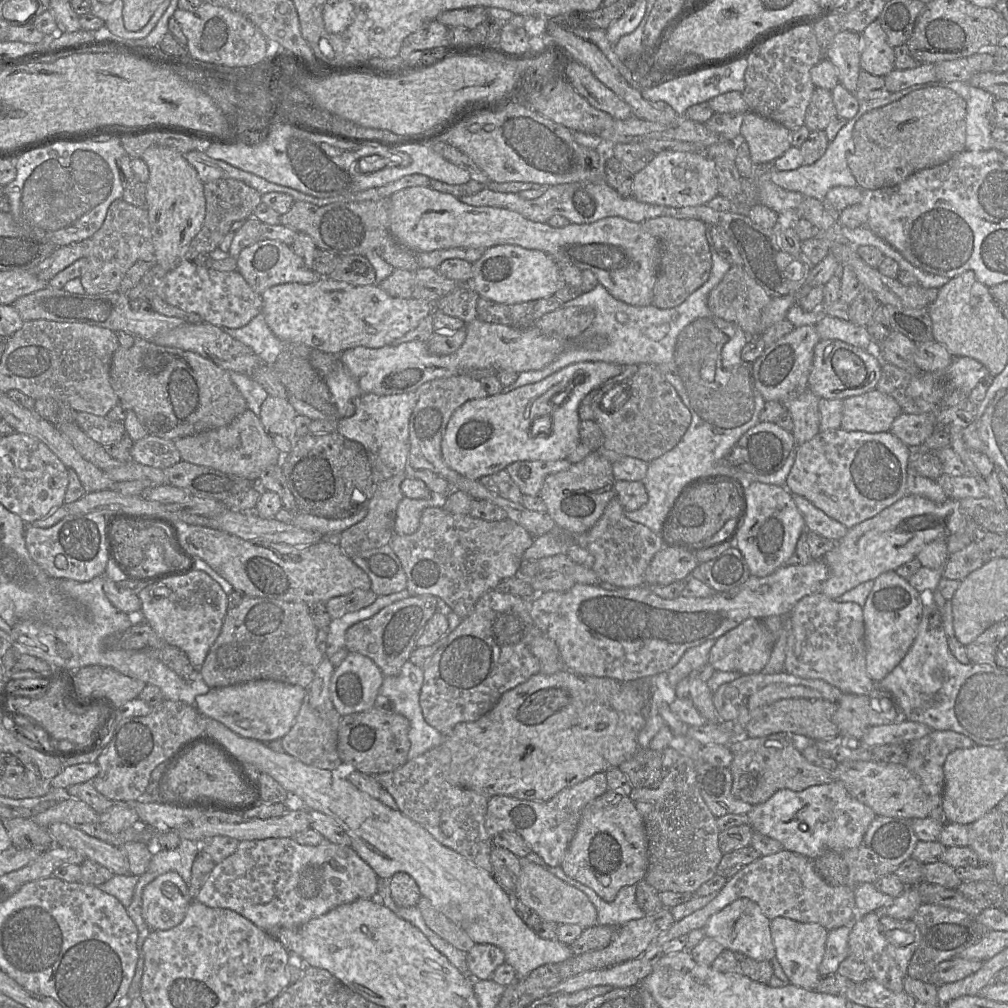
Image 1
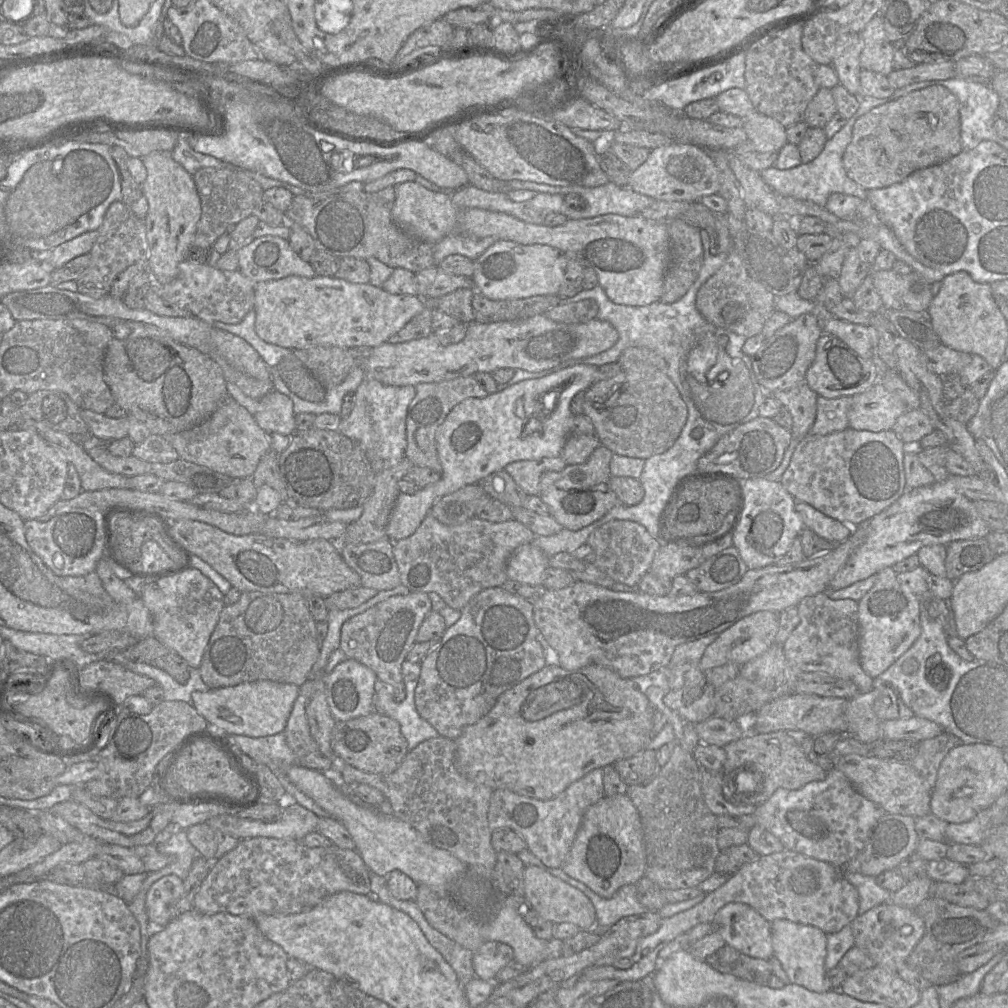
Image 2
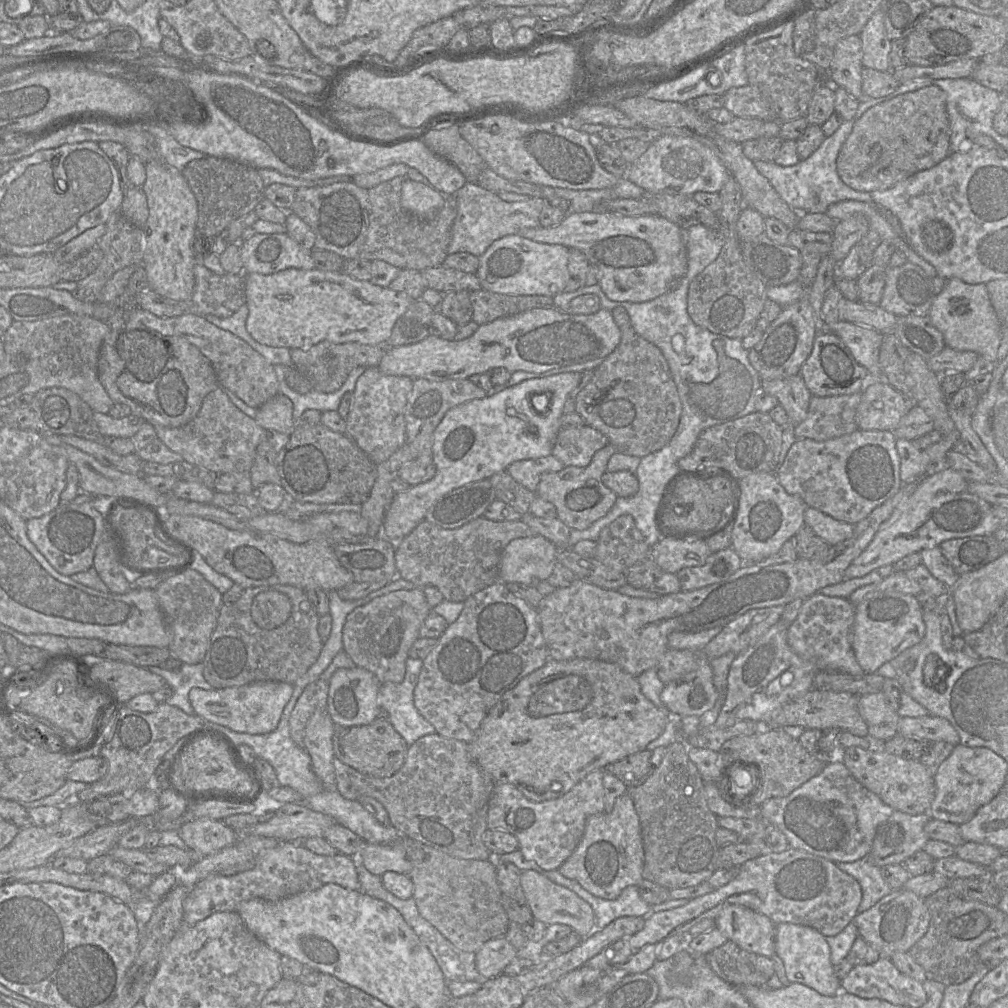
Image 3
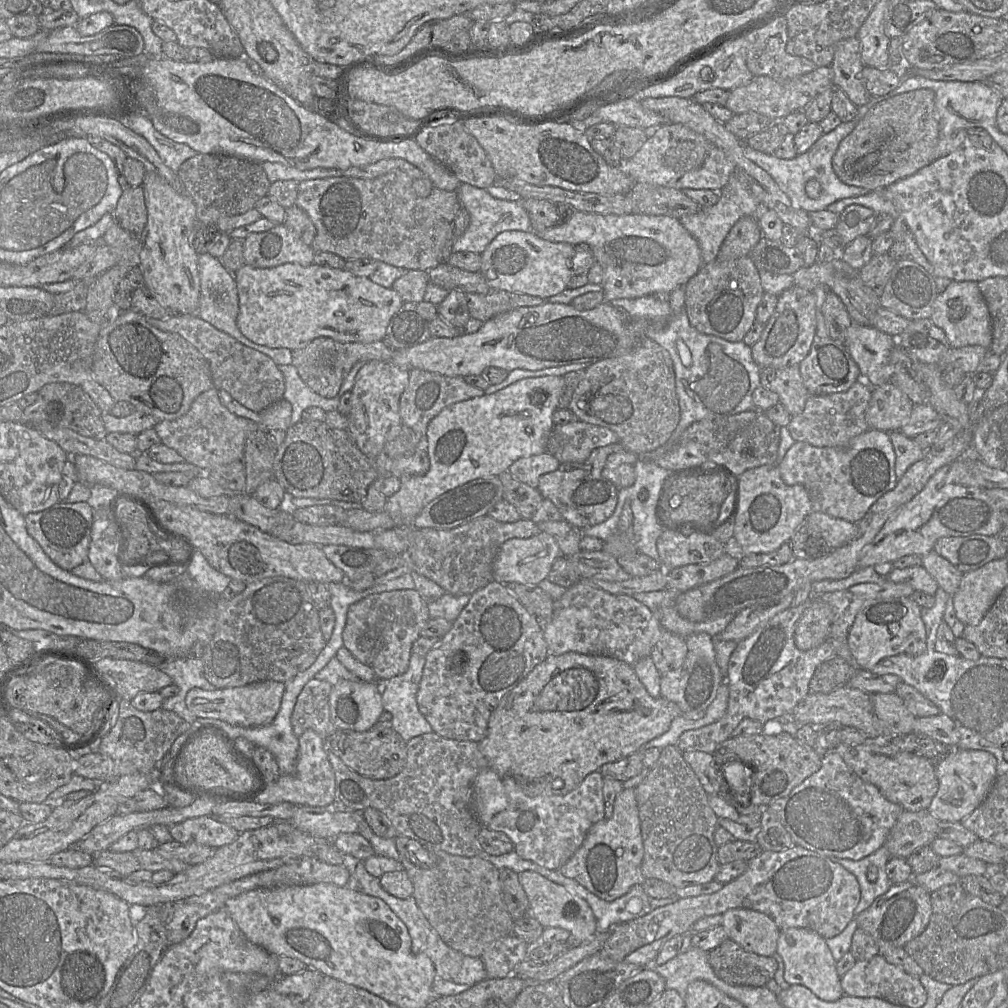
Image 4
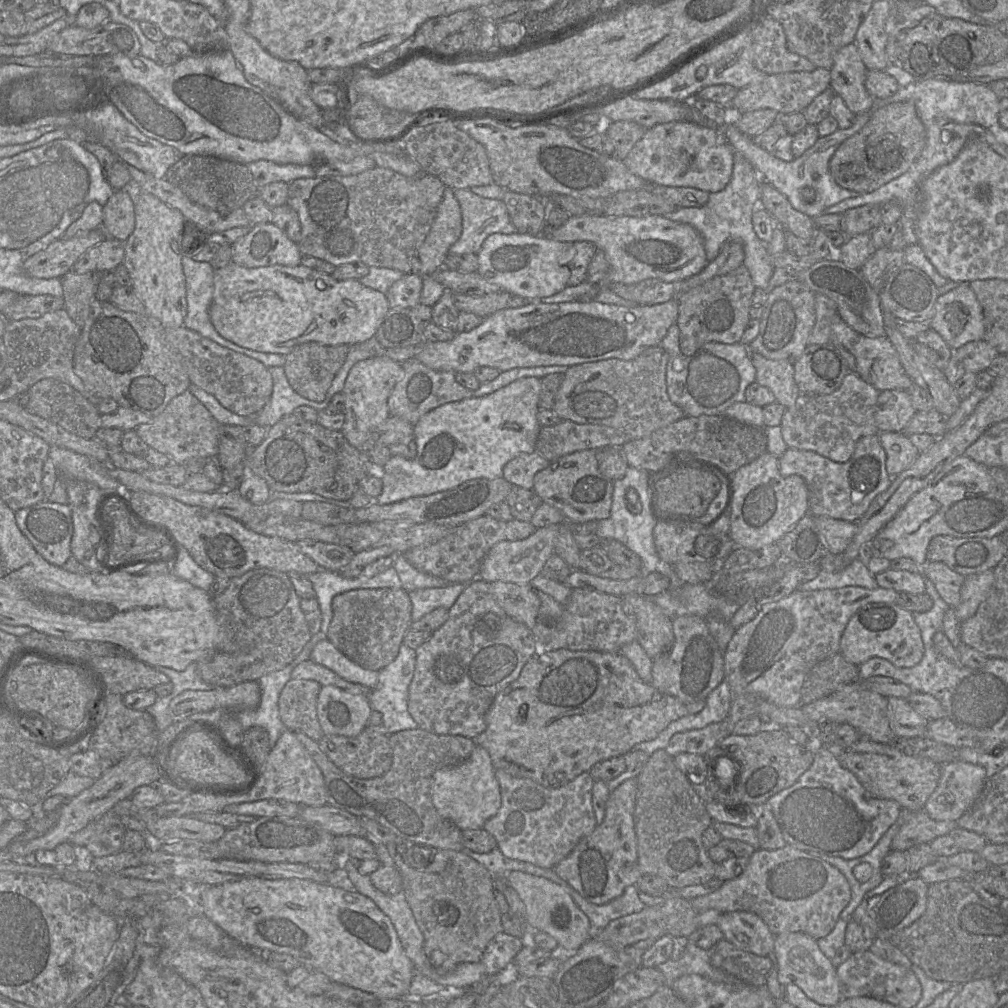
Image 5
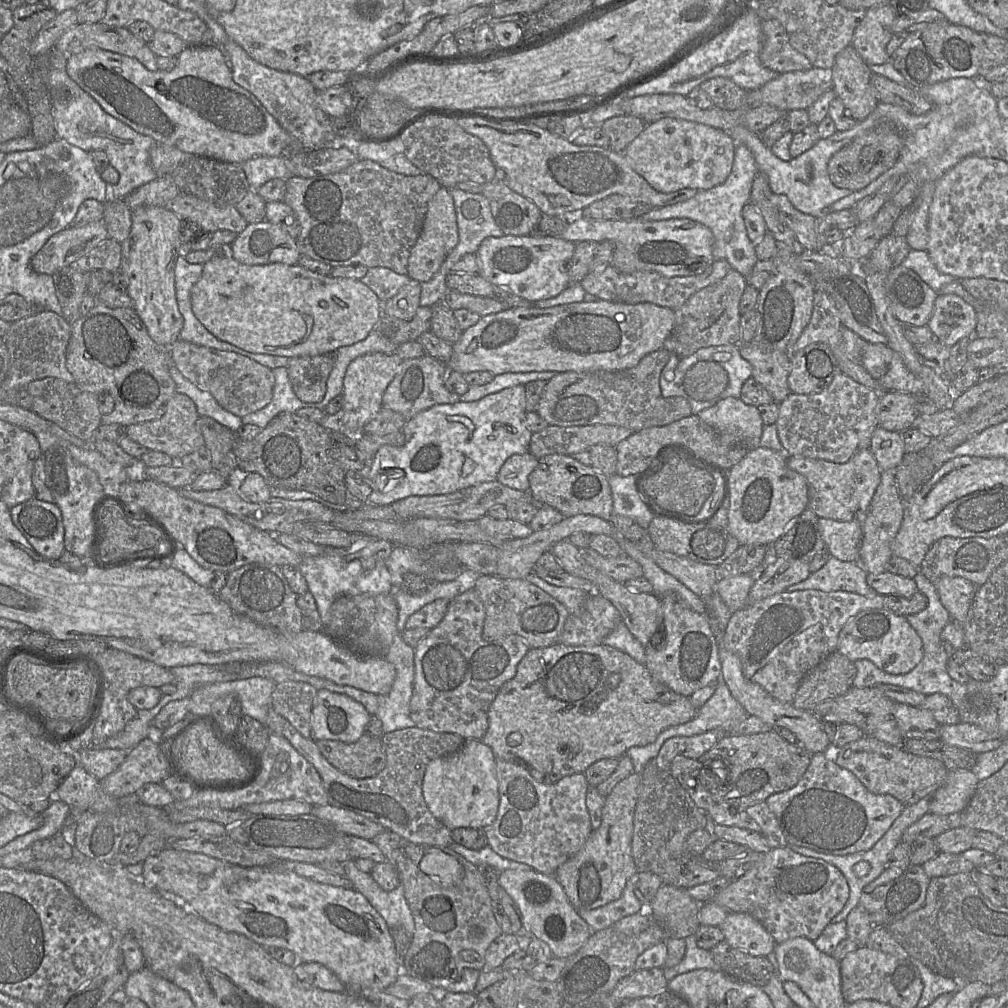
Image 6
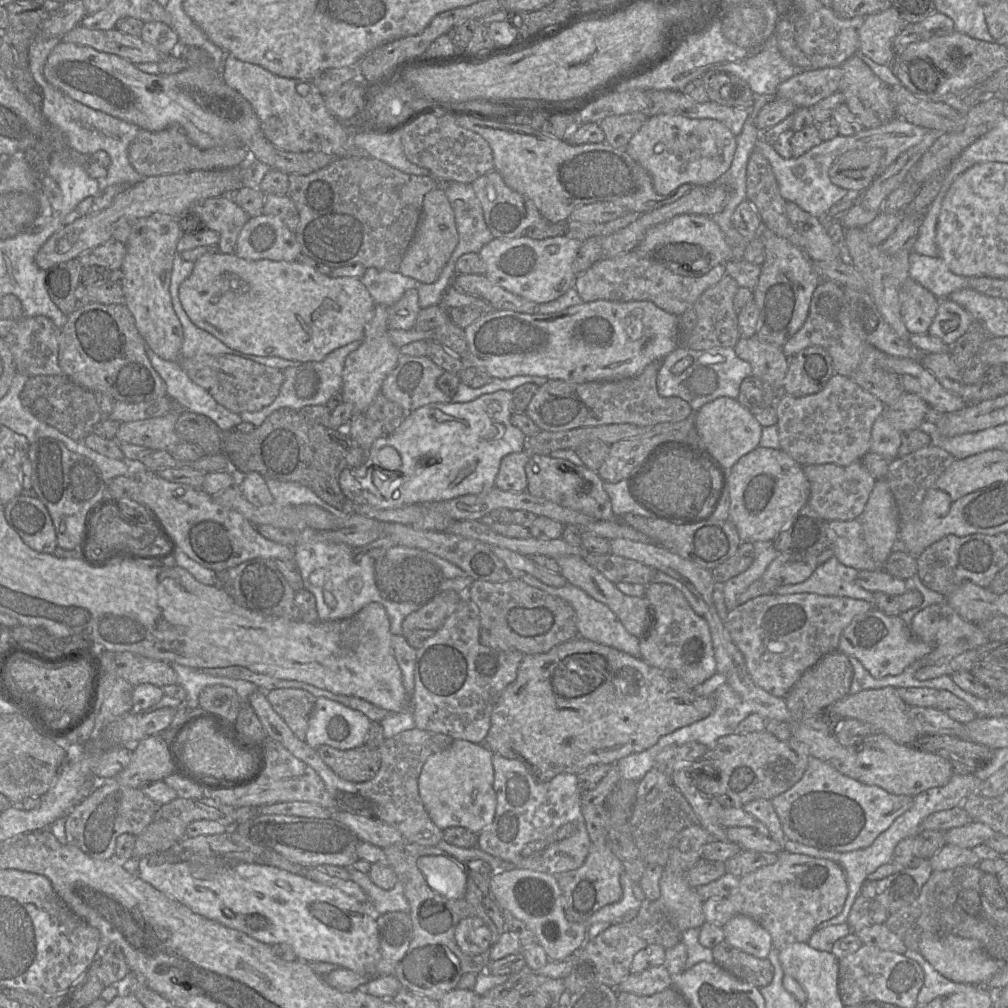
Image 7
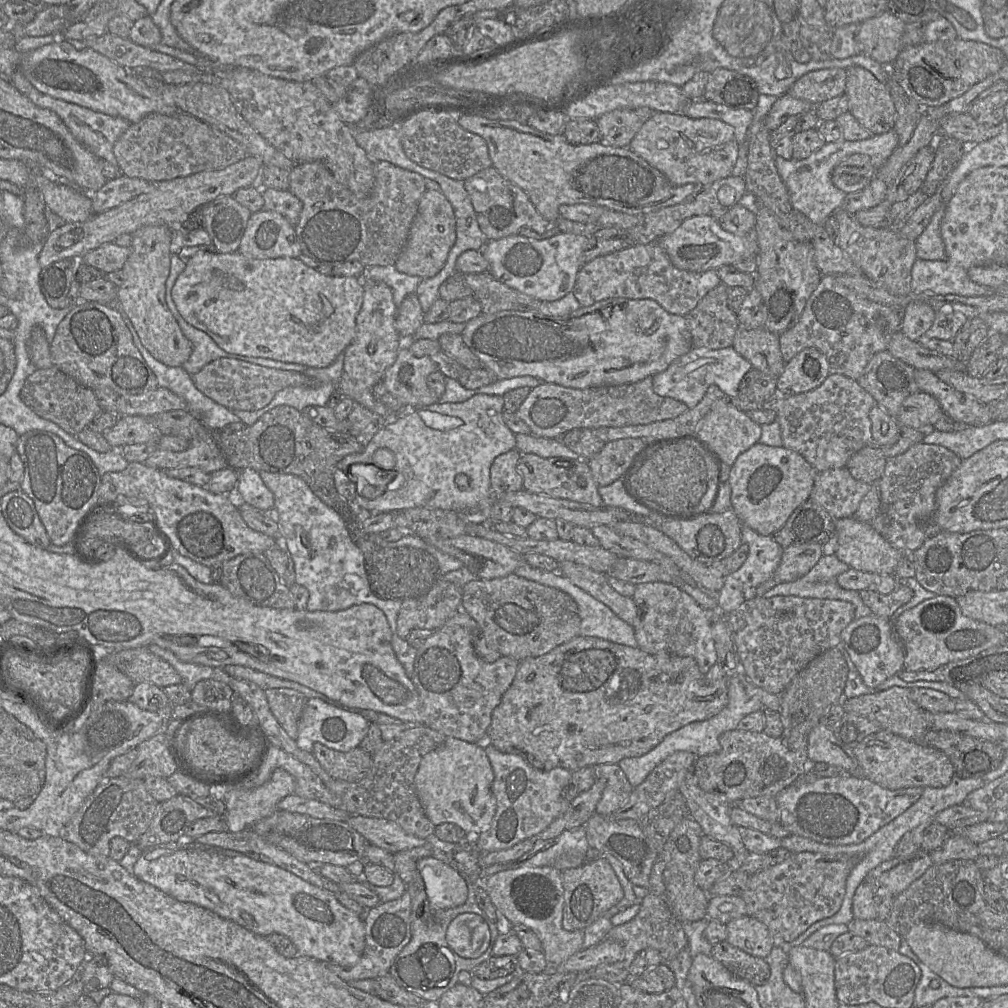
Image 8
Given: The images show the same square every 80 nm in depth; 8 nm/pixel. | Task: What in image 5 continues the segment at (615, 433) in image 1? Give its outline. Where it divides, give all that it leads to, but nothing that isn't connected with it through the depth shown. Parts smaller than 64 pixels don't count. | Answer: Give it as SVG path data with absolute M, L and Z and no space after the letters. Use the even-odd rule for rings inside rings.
M657 345L645 349L641 354L639 354L637 357L631 360L620 360L616 358L611 358L611 359L606 359L596 362L588 362L588 363L573 365L569 367L564 373L564 378L557 391L552 410L562 420L569 420L579 424L605 425L620 430L623 433L625 433L625 435L628 437L628 441L643 438L651 434L655 430L668 426L685 416L683 410L670 400L667 393L666 372L667 372L669 358L670 358L669 353L661 346Z

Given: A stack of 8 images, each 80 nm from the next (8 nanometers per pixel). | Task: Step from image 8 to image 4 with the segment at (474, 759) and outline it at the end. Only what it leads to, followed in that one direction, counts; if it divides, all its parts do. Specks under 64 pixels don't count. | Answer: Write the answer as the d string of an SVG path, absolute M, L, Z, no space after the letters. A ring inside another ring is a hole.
M490 767L483 768L472 783L471 808L475 816L483 827L487 827L491 818L506 806L501 779Z

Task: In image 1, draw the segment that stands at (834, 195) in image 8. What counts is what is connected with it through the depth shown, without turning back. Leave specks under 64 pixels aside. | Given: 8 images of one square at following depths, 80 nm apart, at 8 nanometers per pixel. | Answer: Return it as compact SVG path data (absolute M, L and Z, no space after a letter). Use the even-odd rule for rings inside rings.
M889 97L884 99L876 99L871 101L861 101L859 104L859 110L857 114L847 124L843 126L838 132L835 139L829 142L825 154L811 165L802 165L795 170L779 171L774 168L769 172L769 178L781 188L788 191L795 191L803 194L805 197L812 197L820 201L824 201L828 190L835 186L847 186L857 187L857 181L851 172L847 155L853 149L854 139L853 130L856 122L865 113L881 108L892 103L892 99Z

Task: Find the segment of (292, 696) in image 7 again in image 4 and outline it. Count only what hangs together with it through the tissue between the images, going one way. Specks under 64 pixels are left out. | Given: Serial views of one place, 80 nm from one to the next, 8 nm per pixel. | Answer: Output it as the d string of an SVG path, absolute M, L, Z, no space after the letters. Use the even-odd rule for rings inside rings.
M315 678L305 684L291 715L291 726L296 737L312 729L325 740L334 732L329 710L331 688L330 683Z

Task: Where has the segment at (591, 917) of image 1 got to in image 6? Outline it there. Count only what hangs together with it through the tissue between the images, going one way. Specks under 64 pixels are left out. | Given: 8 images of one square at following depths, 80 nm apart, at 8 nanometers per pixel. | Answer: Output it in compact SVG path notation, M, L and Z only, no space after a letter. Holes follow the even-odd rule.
M507 869L499 873L498 883L519 908L528 935L545 942L553 957L570 958L593 933L590 926L570 904L562 886L554 875L546 875L533 869Z

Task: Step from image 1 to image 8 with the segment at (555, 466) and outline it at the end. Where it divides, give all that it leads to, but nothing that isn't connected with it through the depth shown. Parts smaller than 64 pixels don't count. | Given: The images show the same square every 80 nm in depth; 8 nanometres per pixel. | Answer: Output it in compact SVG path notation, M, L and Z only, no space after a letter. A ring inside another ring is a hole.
M513 449L494 459L490 467L491 495L505 495L523 489L523 478L517 470L521 455Z

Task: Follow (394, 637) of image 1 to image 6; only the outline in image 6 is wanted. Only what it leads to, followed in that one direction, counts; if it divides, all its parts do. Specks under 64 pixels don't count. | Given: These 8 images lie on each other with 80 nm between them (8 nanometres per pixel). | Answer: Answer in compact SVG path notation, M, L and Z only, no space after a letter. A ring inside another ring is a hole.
M360 594L360 595L347 595L338 597L331 605L331 621L330 624L324 628L324 632L331 638L339 642L340 644L346 646L355 654L361 657L385 657L393 640L396 635L398 635L397 630L397 620L398 620L398 606L395 601L394 596L391 594Z

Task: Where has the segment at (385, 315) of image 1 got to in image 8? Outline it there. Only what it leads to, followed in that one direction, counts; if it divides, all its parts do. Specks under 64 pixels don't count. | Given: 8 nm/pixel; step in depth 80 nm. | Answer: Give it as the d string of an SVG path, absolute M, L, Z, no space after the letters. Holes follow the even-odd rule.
M203 250L187 260L171 293L184 320L208 334L224 351L311 368L329 366L354 340L356 317L364 297L361 277L324 275L298 258L257 259L238 251L223 254Z

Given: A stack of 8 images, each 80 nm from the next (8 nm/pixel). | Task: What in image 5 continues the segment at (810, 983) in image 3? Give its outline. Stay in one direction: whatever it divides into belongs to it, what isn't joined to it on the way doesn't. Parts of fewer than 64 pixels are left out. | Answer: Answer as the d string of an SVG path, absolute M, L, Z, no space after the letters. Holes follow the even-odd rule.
M785 932L775 936L773 953L778 961L778 981L783 986L795 984L814 1002L835 1006L842 1000L837 968L820 950L817 940L803 932Z

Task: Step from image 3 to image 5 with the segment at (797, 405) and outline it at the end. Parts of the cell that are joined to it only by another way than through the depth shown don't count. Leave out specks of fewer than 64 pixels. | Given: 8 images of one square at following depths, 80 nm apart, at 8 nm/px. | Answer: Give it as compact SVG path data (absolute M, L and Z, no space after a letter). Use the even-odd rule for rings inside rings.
M751 353L751 362L756 370L755 382L768 388L775 402L785 408L792 407L800 395L794 380L793 362L772 360L757 353Z

